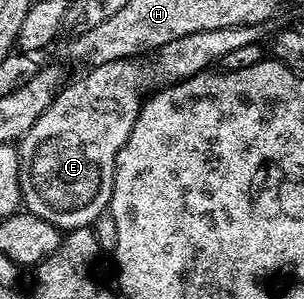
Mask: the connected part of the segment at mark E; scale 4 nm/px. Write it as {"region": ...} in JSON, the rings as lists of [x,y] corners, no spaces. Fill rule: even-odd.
{"region":[[[266,18],[265,21],[258,22],[253,25],[239,25],[233,28],[209,29],[208,31],[189,33],[188,36],[177,37],[176,40],[171,40],[169,44],[165,44],[157,51],[149,52],[145,55],[139,55],[136,58],[122,58],[121,60],[113,60],[107,62],[96,63],[83,78],[67,85],[64,85],[59,93],[57,93],[54,101],[51,102],[49,108],[45,110],[34,122],[33,128],[29,130],[20,139],[17,149],[19,152],[19,187],[22,189],[22,203],[26,211],[43,220],[47,220],[49,224],[53,224],[61,232],[70,232],[79,227],[91,226],[94,221],[110,207],[113,180],[115,179],[116,158],[120,154],[121,148],[125,144],[125,140],[129,138],[130,132],[133,130],[133,125],[136,124],[137,116],[140,114],[140,108],[143,103],[143,97],[146,94],[154,93],[157,89],[162,89],[165,86],[174,85],[177,82],[183,82],[185,79],[208,71],[211,64],[220,63],[222,58],[234,51],[234,49],[260,45],[273,35],[277,34],[273,26],[271,26],[271,18]]]}

